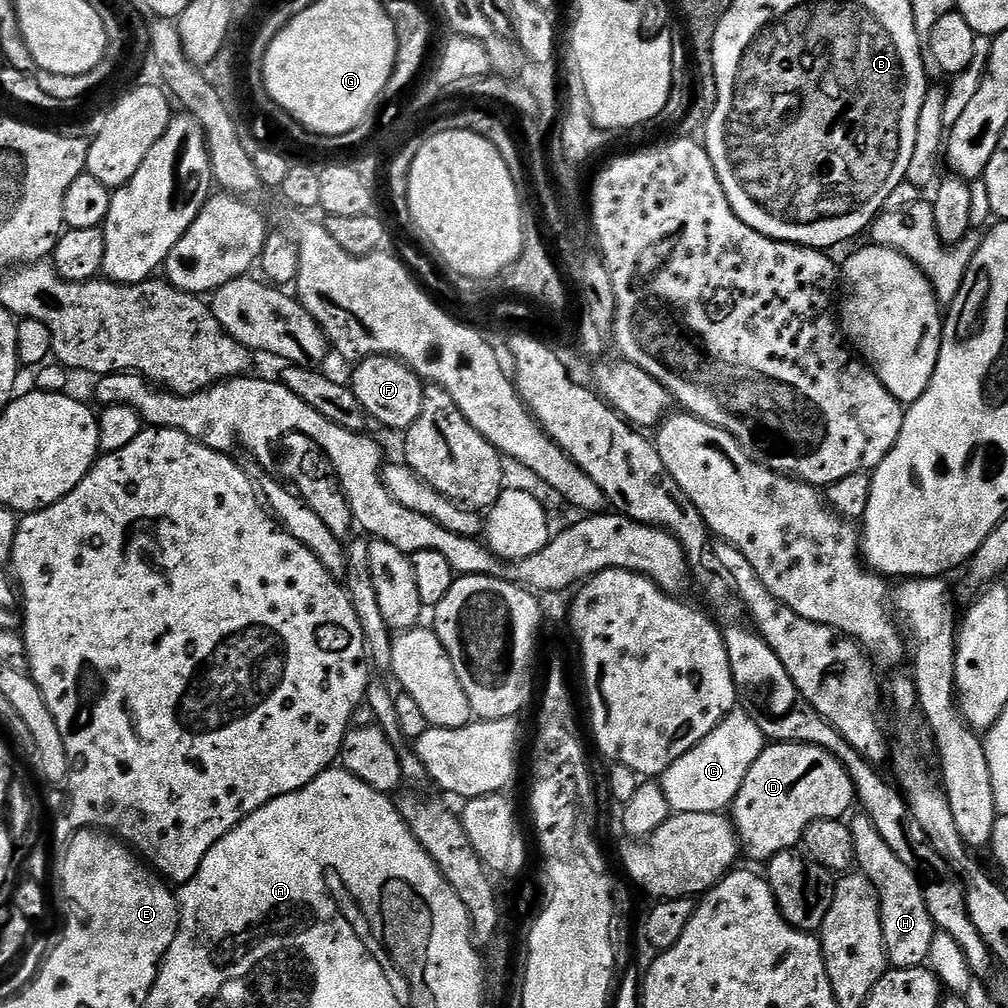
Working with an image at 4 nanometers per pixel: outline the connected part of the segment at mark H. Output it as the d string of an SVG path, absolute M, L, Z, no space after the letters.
M854 816L850 820L856 851L854 864L874 886L876 897L880 900L882 938L889 965L892 968L921 967L927 961L932 935L938 929L930 918L930 910L926 910L926 898L920 889L920 879L912 873L910 866L900 861L898 854L894 854L890 846L886 846L886 842L882 842L878 830L874 830L867 816Z

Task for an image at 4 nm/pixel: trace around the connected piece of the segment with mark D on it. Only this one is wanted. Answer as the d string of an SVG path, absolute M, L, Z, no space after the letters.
M772 742L762 754L758 754L754 766L750 766L738 794L732 799L730 819L743 855L748 855L752 860L767 862L780 852L795 849L803 841L804 831L806 826L810 826L810 822L847 817L848 807L853 807L855 798L856 788L838 758L818 746Z

